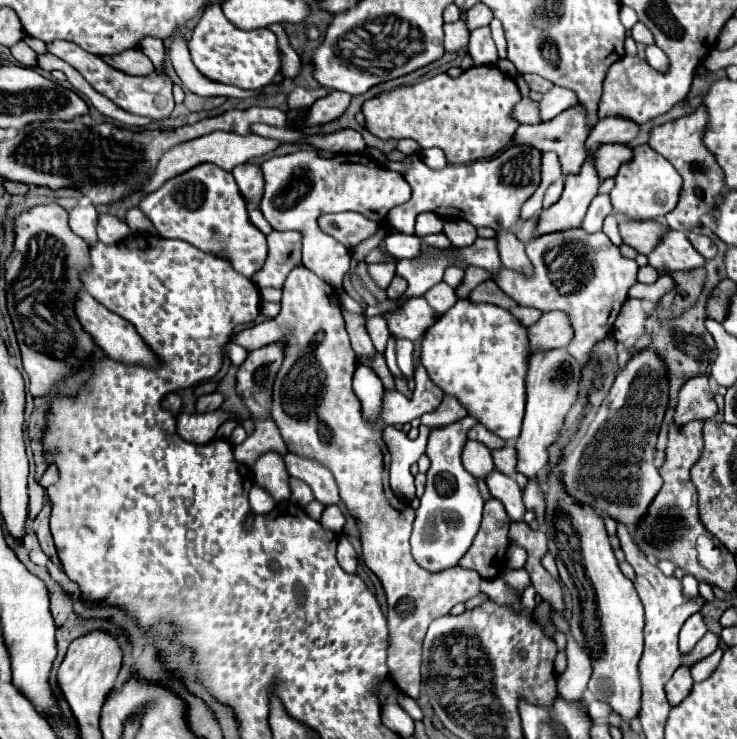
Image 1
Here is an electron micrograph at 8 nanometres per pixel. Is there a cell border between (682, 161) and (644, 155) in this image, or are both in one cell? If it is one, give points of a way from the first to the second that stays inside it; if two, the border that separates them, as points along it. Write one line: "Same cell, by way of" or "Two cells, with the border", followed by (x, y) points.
Two cells, with the border (647, 144), (659, 155), (665, 157), (675, 167), (683, 180), (677, 206), (666, 216)

